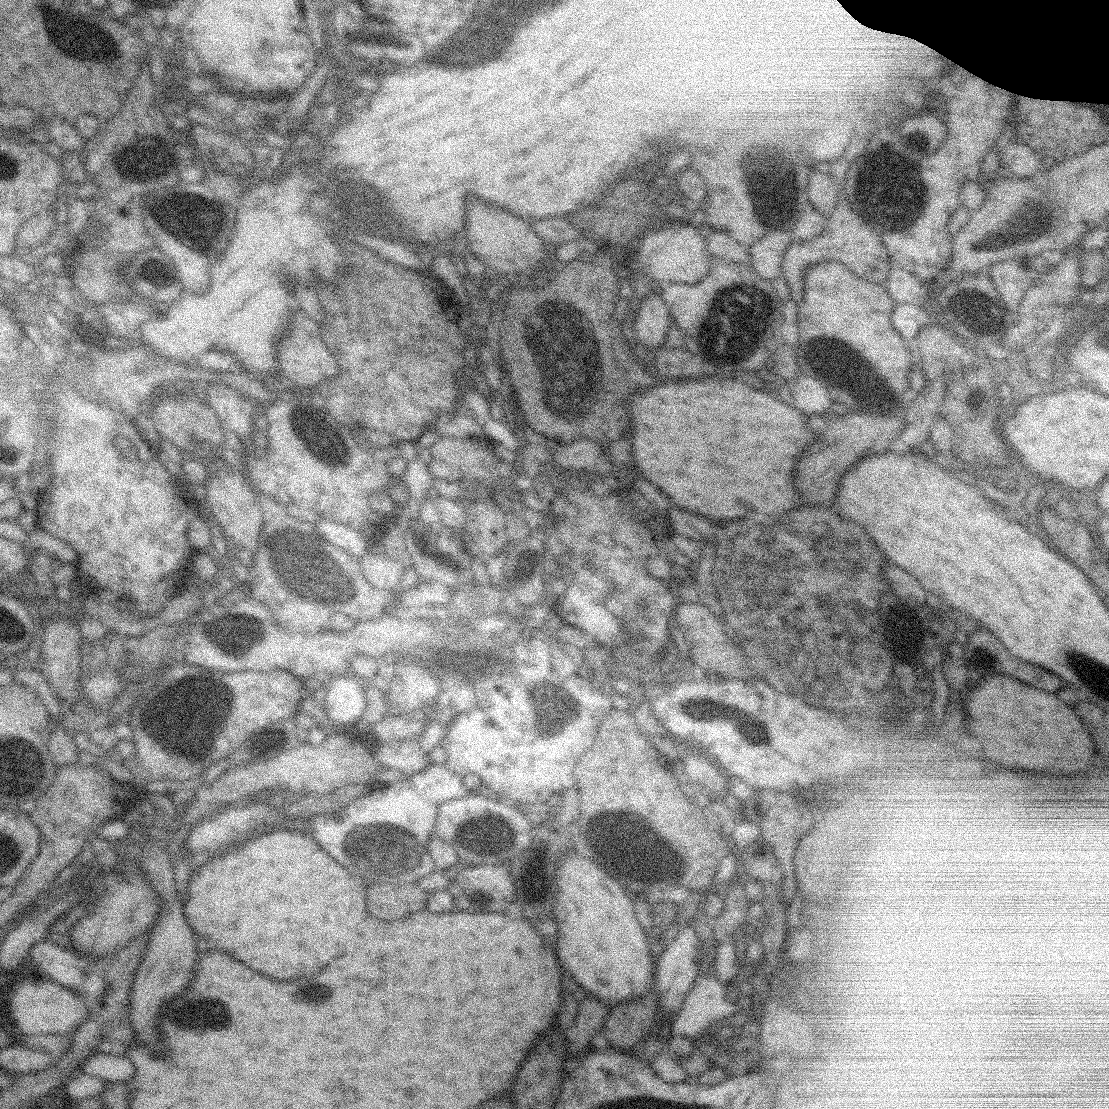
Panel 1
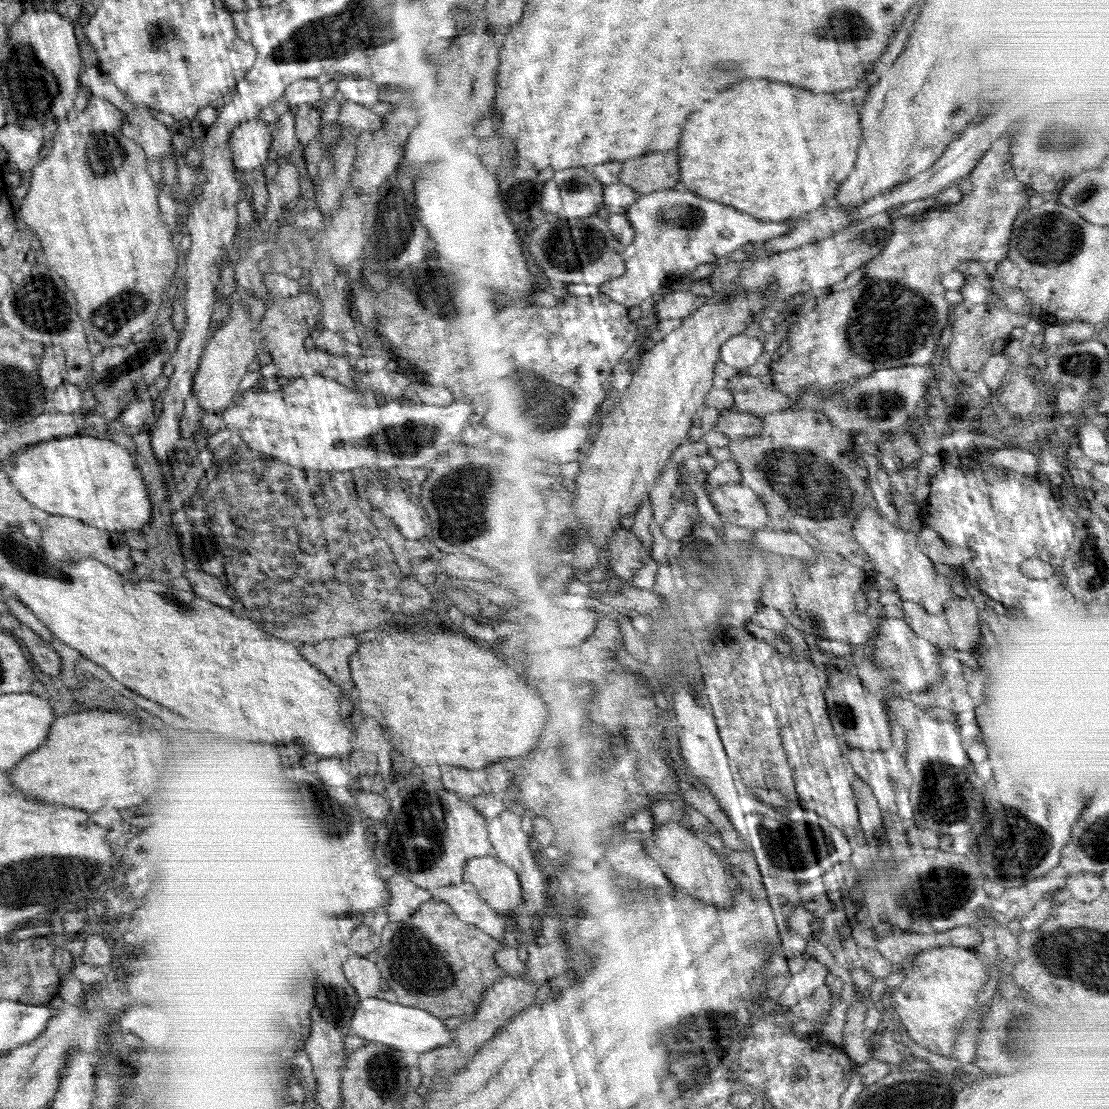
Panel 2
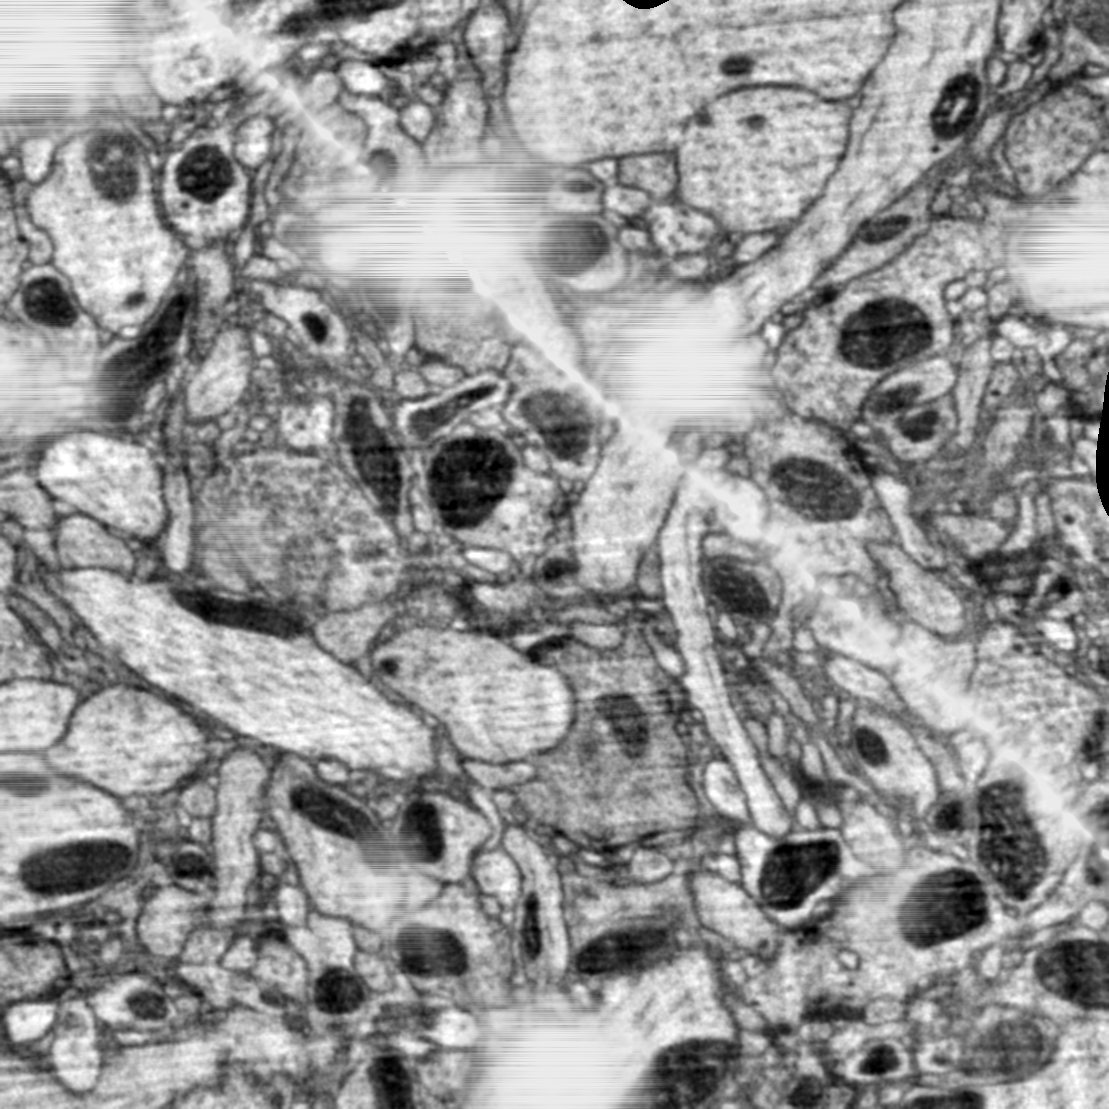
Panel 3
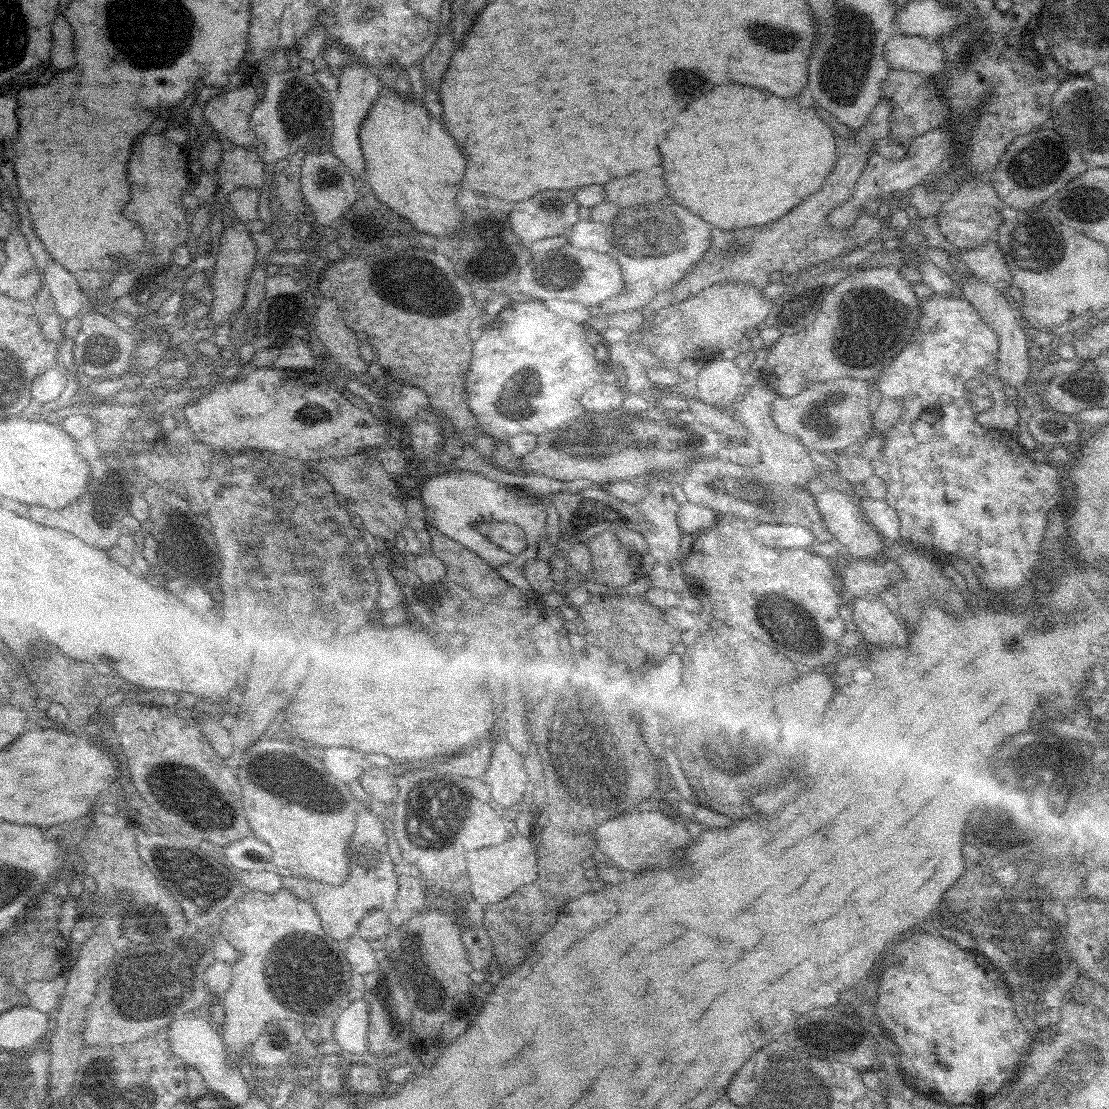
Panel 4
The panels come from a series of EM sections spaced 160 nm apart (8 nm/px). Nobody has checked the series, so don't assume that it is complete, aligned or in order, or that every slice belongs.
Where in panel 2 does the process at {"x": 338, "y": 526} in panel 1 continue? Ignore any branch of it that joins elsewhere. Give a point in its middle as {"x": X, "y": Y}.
{"x": 737, "y": 504}

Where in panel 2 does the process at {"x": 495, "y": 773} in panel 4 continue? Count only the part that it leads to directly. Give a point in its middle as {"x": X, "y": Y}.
{"x": 505, "y": 833}

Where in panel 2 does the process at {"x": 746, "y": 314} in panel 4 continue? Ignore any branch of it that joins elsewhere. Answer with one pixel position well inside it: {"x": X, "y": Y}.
{"x": 820, "y": 266}

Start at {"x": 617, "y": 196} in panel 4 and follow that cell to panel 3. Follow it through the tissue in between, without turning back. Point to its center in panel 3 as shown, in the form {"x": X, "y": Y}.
{"x": 656, "y": 173}

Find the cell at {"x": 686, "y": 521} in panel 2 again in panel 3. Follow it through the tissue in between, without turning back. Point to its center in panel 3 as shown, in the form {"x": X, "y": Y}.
{"x": 712, "y": 546}

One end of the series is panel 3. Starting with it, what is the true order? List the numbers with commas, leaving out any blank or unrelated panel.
3, 2, 1, 4

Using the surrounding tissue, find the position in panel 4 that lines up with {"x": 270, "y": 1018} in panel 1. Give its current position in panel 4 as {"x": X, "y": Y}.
{"x": 741, "y": 45}

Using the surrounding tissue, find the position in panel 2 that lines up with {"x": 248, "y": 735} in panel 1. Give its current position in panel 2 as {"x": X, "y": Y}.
{"x": 821, "y": 310}

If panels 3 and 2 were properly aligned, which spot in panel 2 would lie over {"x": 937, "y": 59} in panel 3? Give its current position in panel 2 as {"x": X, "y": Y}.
{"x": 943, "y": 55}

